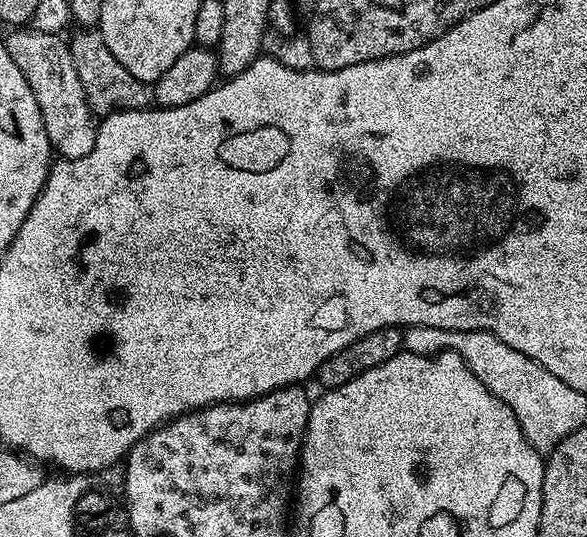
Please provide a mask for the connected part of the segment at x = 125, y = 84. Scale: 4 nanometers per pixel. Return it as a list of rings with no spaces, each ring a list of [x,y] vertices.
[[[77,29],[74,32],[73,39],[68,40],[71,61],[75,61],[79,81],[83,81],[83,93],[87,93],[94,116],[104,117],[113,111],[140,111],[154,106],[154,88],[139,81],[139,77],[132,75],[111,54],[111,49],[107,49],[107,41],[103,41],[100,30]]]

